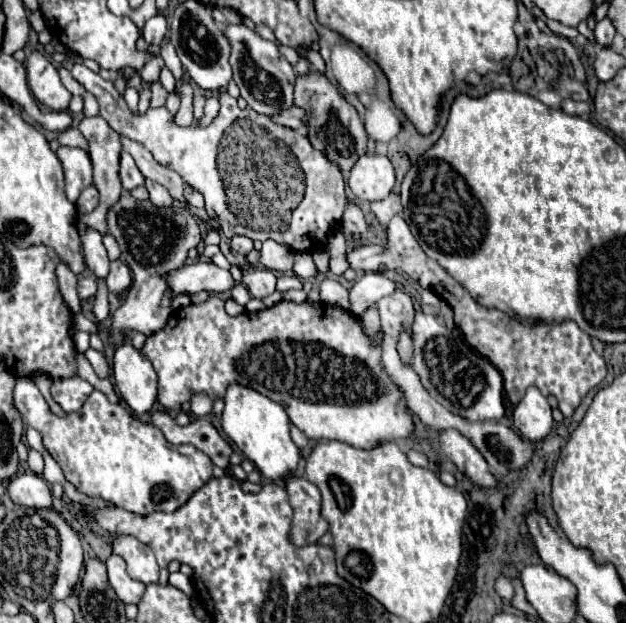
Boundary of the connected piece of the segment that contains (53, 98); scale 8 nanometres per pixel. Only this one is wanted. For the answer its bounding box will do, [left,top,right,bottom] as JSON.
[27,51,71,111]

